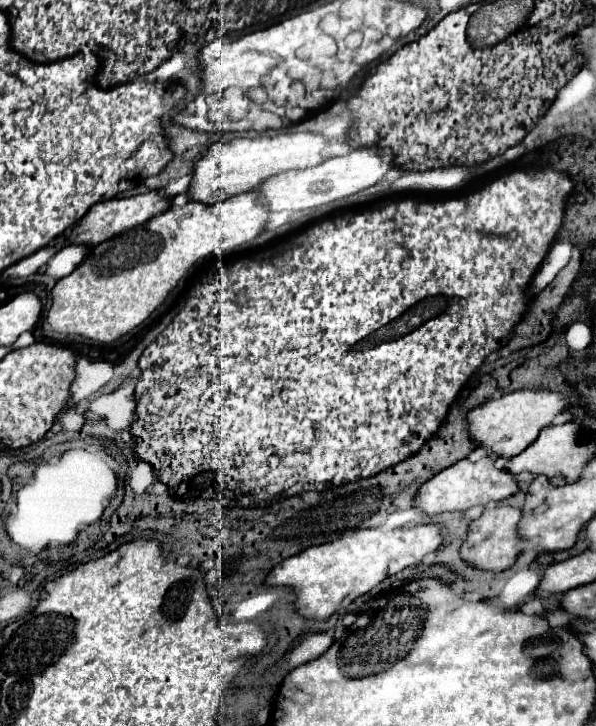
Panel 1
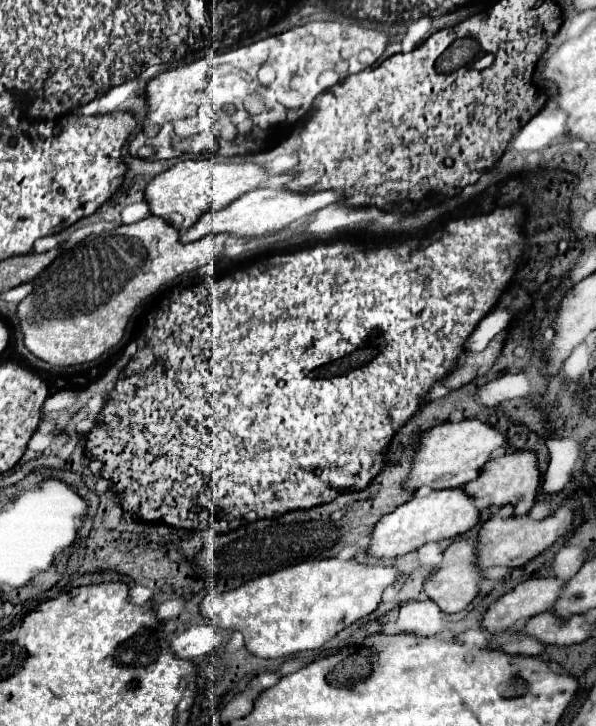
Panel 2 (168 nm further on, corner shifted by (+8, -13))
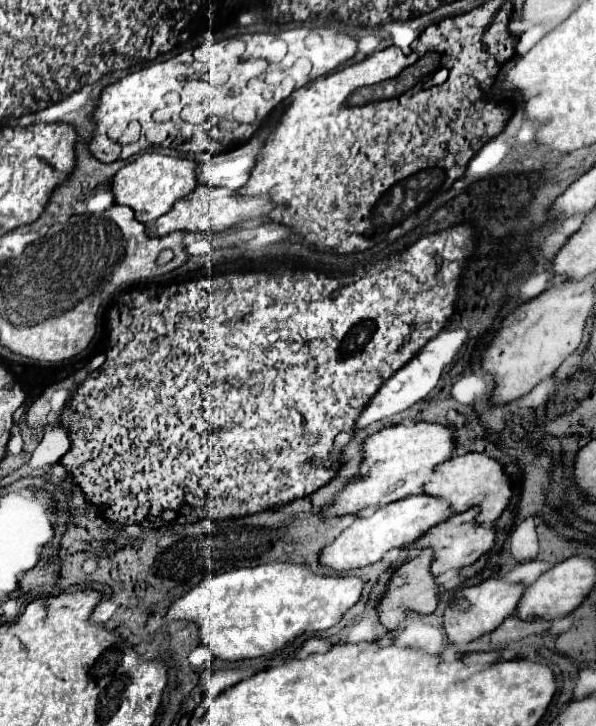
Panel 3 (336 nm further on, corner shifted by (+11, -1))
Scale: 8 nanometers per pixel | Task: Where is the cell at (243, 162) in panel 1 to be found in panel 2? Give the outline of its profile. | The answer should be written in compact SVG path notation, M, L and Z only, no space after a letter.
M215 158L181 160L173 168L155 176L145 194L151 206L151 214L169 220L177 230L187 230L207 210L229 206L229 202L233 202L241 194L247 194L247 190L259 188L269 178L271 172L265 166L253 162L219 162Z

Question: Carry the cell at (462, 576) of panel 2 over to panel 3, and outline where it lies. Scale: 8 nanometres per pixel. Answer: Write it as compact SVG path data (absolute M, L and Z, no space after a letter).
M422 550L420 554L416 554L414 558L408 558L402 566L398 566L392 574L392 578L388 580L386 588L380 594L380 600L376 604L376 612L378 612L378 620L380 624L392 632L398 628L398 624L402 620L406 620L410 614L432 614L436 610L436 602L438 602L438 584L436 580L430 576L430 562L432 562L432 552L430 550Z

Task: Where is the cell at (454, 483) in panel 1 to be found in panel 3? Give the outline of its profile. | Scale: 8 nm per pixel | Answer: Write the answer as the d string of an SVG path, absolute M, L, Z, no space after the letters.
M418 494L418 496L410 496L404 500L386 504L374 510L366 518L356 518L332 544L322 548L318 554L320 566L336 572L364 568L368 564L378 562L390 548L400 548L414 542L430 526L446 520L448 516L450 516L450 504L442 498L430 498L426 494Z

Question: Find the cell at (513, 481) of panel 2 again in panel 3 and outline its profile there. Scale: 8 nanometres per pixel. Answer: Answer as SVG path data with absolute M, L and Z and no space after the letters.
M476 452L464 456L452 456L448 462L436 466L432 478L422 486L422 492L434 498L448 500L452 506L452 514L460 514L478 506L480 512L476 516L476 522L480 524L492 524L504 512L504 508L512 498L512 486L502 466L496 460Z

